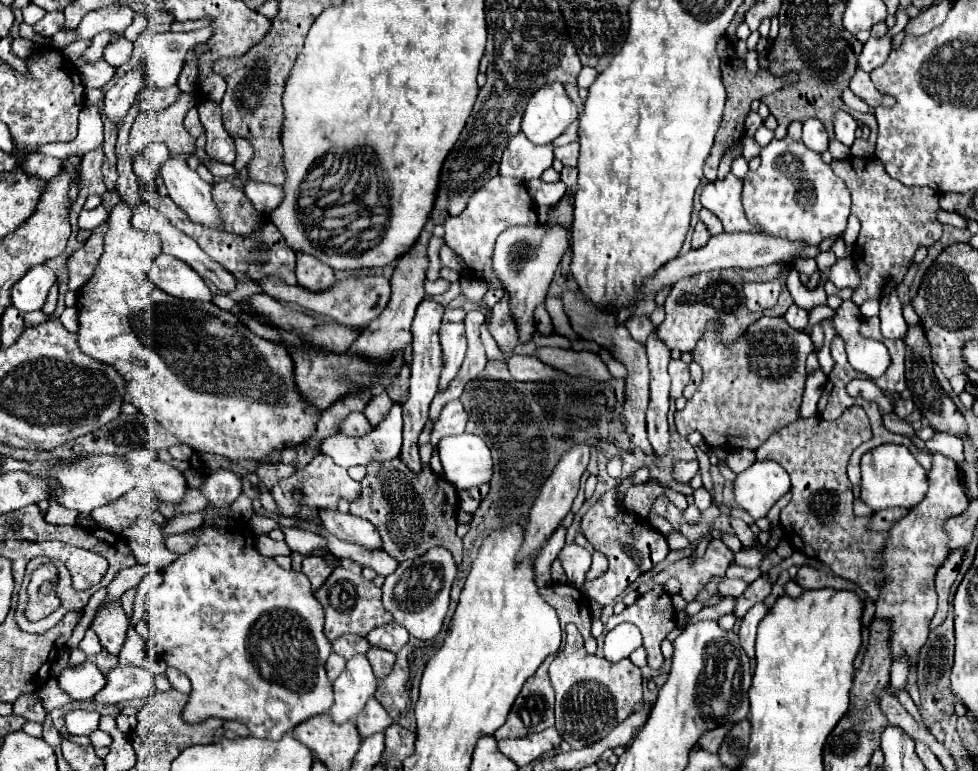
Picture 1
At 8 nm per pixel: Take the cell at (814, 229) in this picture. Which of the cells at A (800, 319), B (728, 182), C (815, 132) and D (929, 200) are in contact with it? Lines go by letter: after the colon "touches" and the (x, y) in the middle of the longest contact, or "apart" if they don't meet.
A: apart
B: touches (743, 209)
C: touches (809, 148)
D: touches (845, 183)

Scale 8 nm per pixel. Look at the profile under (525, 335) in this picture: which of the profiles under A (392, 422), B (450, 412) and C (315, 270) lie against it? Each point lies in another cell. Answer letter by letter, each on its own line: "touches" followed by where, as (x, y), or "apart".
A: apart
B: apart
C: apart

